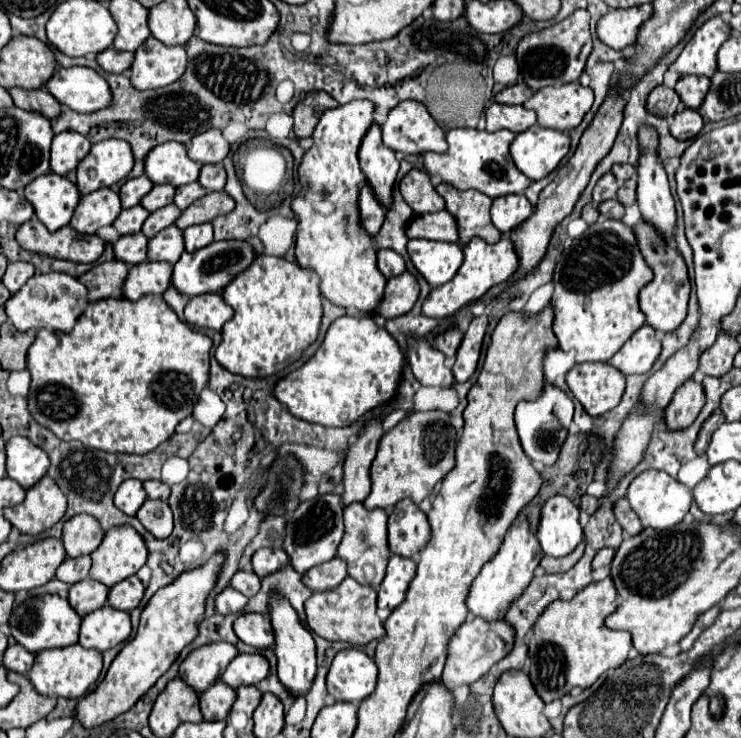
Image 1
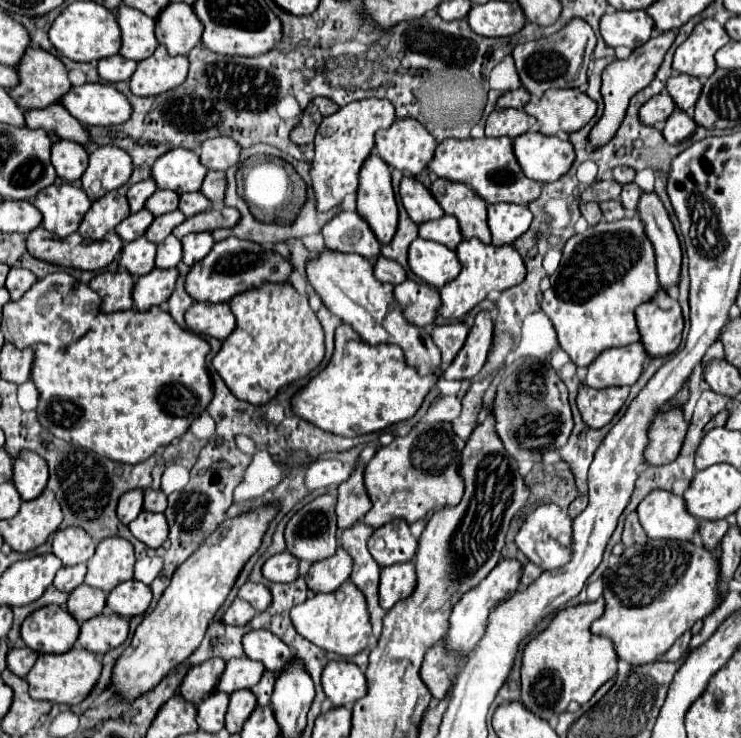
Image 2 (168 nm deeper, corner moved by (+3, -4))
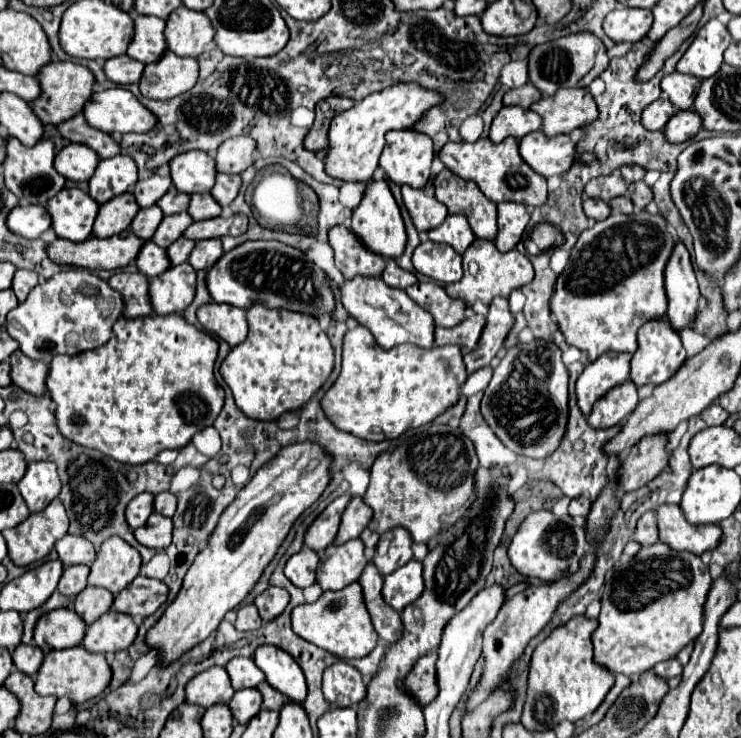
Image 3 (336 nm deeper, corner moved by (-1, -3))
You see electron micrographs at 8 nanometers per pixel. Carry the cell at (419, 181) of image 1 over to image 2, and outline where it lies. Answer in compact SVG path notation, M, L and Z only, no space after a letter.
M412 176L402 178L400 200L402 200L402 206L406 208L408 216L416 224L424 224L428 220L438 220L444 216L444 210L440 208L440 204L436 204L436 200L428 192L428 188L422 182L412 180Z

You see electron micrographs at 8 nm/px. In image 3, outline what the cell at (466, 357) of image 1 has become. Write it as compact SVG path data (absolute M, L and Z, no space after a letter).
M492 299L486 315L486 325L480 335L480 343L476 345L476 351L464 355L464 365L468 373L474 373L490 365L490 361L502 349L502 343L512 325L514 317L508 311L508 299Z

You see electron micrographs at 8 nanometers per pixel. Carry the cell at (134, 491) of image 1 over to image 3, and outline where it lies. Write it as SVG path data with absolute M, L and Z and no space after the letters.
M140 493L136 495L136 499L132 499L126 507L126 519L128 519L128 525L132 529L138 529L146 523L146 519L150 517L150 513L154 511L152 509L152 501L154 501L154 495L148 495L148 493Z

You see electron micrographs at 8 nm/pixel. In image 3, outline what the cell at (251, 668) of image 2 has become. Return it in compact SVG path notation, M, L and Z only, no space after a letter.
M250 657L230 659L226 665L226 671L236 691L246 689L246 687L256 687L260 681L264 681L264 673L256 667L256 663Z

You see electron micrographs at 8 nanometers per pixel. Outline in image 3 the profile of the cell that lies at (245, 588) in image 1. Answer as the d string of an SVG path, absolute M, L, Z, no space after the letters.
M268 587L264 593L260 593L256 599L254 599L254 605L258 607L260 611L260 617L264 621L272 621L274 617L278 617L284 607L288 605L288 591L286 589L280 589L280 587Z

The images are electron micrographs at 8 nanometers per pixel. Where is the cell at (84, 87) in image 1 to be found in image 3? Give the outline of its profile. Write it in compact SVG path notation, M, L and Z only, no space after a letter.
M122 87L92 93L82 113L90 127L104 133L144 133L156 123L156 117Z

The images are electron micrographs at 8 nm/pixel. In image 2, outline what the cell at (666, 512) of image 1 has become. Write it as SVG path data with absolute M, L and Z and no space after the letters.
M650 492L638 506L644 532L660 540L692 540L700 520L688 516L684 500L672 492Z

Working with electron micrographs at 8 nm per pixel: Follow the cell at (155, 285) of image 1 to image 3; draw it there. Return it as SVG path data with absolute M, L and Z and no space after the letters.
M190 263L168 267L168 271L150 279L150 301L158 315L184 311L194 299L196 271Z

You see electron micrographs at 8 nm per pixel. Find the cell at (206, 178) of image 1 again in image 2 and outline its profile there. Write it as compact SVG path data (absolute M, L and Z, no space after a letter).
M208 170L200 192L202 192L214 206L222 206L222 202L224 202L224 192L226 192L226 172Z

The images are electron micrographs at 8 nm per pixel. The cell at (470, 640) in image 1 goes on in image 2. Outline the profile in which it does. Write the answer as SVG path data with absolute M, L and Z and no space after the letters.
M440 642L426 652L420 676L428 686L430 694L436 700L442 700L452 684L452 676L456 676L458 670L460 670L460 660L452 660L452 656L444 652L444 646Z

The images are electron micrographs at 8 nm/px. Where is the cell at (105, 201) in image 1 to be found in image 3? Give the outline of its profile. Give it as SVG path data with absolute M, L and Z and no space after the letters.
M122 193L116 199L110 199L100 205L98 217L92 227L92 235L96 237L112 237L122 233L132 223L132 217L138 213L138 203L132 193Z

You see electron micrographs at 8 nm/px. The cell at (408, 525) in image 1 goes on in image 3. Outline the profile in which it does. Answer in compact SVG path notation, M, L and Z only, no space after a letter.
M396 527L396 531L380 535L372 561L382 575L388 575L412 559L412 539L408 539L408 531L404 531L404 527Z

